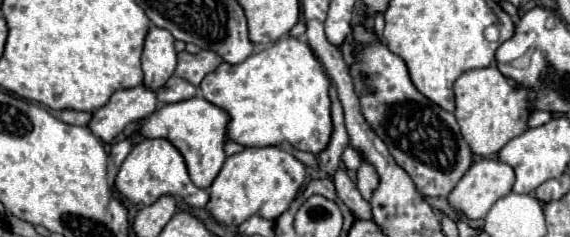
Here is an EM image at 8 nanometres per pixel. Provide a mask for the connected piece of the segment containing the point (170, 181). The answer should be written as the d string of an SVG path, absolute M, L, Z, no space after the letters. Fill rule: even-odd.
M143 139L137 143L129 157L123 161L115 179L115 187L135 205L151 205L161 195L181 197L189 207L205 207L209 201L208 190L199 189L191 183L183 155L167 139Z

